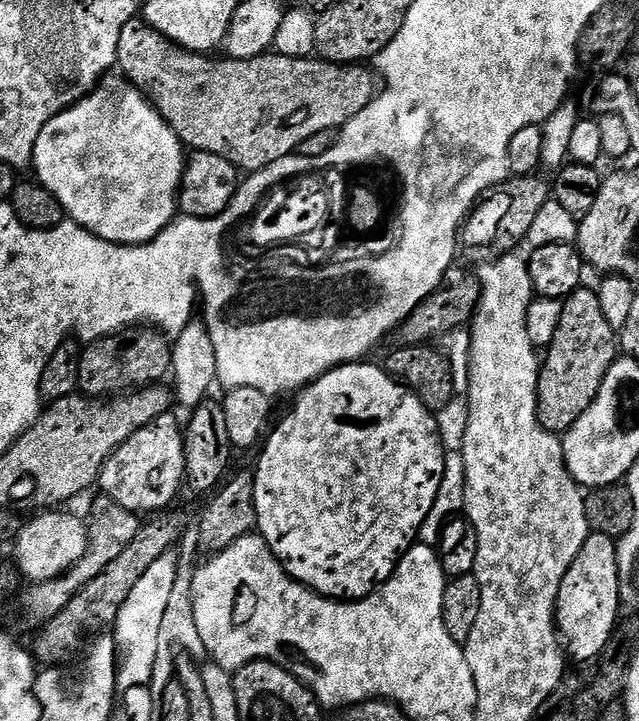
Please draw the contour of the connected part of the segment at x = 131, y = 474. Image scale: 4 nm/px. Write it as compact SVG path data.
M175 415L159 416L118 446L100 472L98 488L118 506L137 514L160 514L185 483L184 434Z

